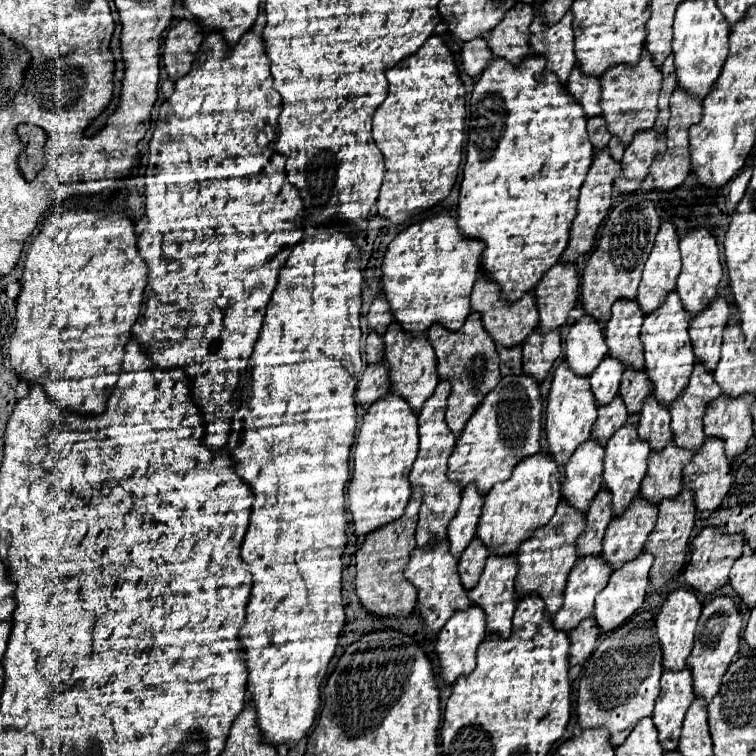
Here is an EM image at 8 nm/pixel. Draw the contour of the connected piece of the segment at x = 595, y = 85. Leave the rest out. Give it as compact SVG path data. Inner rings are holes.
M574 68L568 80L568 94L584 108L584 116L600 116L602 108L598 104L598 92L600 92L600 80L594 76L586 76L580 72L580 68Z

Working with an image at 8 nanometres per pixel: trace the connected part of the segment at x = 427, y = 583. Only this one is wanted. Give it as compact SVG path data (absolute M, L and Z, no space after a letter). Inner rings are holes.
M438 542L436 546L426 548L414 548L410 562L404 570L404 578L414 584L418 592L418 614L422 618L422 632L428 636L436 636L444 624L452 618L458 610L468 610L470 600L466 596L466 590L458 576L458 562L448 550L448 542Z

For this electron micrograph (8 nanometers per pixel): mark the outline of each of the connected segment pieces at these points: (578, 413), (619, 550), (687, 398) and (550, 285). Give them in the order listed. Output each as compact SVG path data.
M560 362L560 366L554 372L554 380L546 404L546 440L548 440L546 452L554 458L558 466L564 466L574 454L574 450L586 440L590 440L590 430L596 420L596 410L598 404L594 404L594 394L590 392L588 378L574 376L568 364Z
M636 498L624 516L614 518L608 524L602 542L602 560L618 570L622 564L634 560L652 532L658 516L658 506L648 504L644 498Z
M702 364L694 366L688 388L684 394L670 406L672 416L672 432L674 444L680 448L688 448L698 452L706 440L702 432L702 418L712 400L720 396L718 384L714 384L714 376L702 368Z
M556 264L536 286L534 296L540 312L540 332L558 330L566 324L568 312L578 300L576 268L572 264Z

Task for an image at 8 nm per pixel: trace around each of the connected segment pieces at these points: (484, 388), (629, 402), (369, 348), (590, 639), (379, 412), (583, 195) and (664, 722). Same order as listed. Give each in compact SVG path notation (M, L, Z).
M474 312L468 316L460 332L448 332L440 326L432 326L428 330L428 342L432 344L438 360L438 376L440 380L450 382L450 396L448 396L448 408L446 408L446 422L450 424L450 430L458 438L462 428L466 426L468 418L474 414L478 404L482 404L484 396L496 388L500 382L500 370L498 370L498 352L490 336L482 332L482 320L474 316Z
M626 368L622 376L622 384L620 384L620 396L630 414L638 414L642 410L642 404L650 396L650 392L652 392L652 384L646 372L644 370L636 372L636 370Z
M370 332L364 344L364 354L366 354L366 364L380 364L382 362L382 336L376 332Z
M592 616L582 620L582 624L578 628L568 632L568 638L570 638L570 656L568 656L570 666L582 666L588 660L588 656L594 650L594 644L596 644L598 636L600 636L600 632L598 632Z
M388 392L370 406L354 448L354 468L348 484L348 510L354 534L366 538L370 532L398 520L410 500L408 474L418 454L418 424L414 410L400 396Z
M600 150L594 156L594 162L590 166L590 172L582 184L580 190L580 198L578 198L578 216L574 218L572 224L572 234L570 234L570 242L568 242L568 252L572 256L562 256L562 262L566 262L568 258L578 258L584 256L586 252L590 252L596 246L596 232L600 228L600 224L604 222L604 218L610 212L612 206L612 194L614 194L614 184L620 178L622 170L620 164L616 160L612 160L612 156L608 154L608 150Z
M688 668L680 672L662 674L662 692L656 700L652 720L658 730L658 740L664 752L678 750L682 720L692 700L694 700L694 690Z

